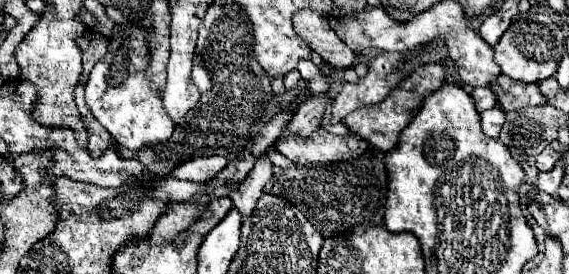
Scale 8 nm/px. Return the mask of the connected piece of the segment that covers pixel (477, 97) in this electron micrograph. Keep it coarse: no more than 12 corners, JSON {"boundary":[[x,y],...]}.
{"boundary":[[474,88],[472,98],[478,112],[496,106],[494,92]]}

